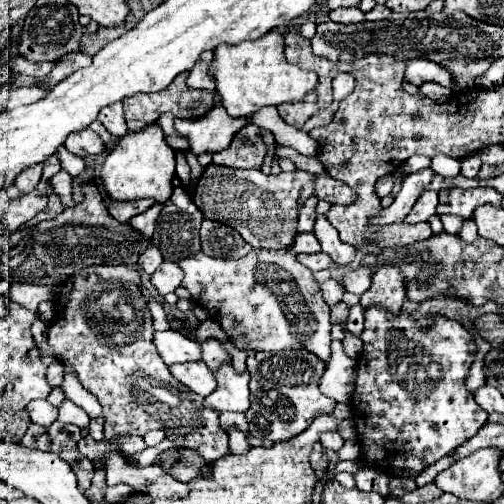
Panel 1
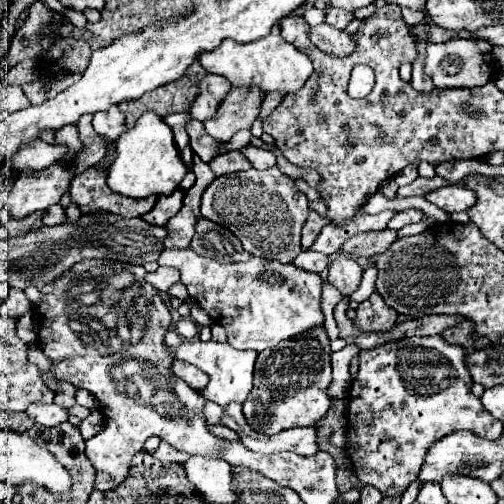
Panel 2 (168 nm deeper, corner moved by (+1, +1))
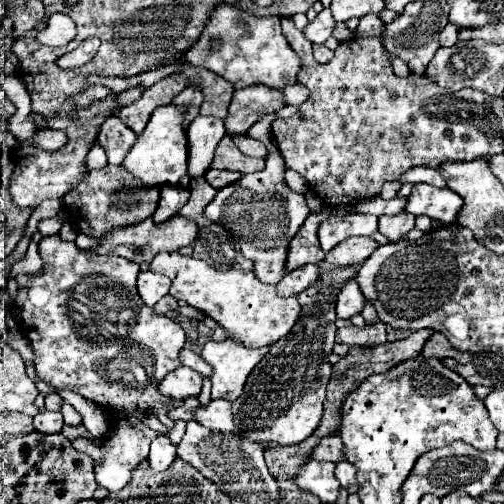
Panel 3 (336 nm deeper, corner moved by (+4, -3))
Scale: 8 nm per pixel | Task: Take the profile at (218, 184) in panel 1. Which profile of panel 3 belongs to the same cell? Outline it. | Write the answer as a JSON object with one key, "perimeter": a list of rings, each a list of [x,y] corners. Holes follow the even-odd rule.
{"perimeter":[[[279,150],[267,152],[267,168],[255,174],[243,174],[241,180],[229,188],[221,188],[213,202],[205,208],[205,216],[235,236],[241,244],[243,256],[255,264],[255,278],[265,284],[277,284],[283,278],[283,262],[287,256],[287,244],[291,236],[301,228],[309,216],[309,206],[303,194],[293,192],[283,178],[285,162]]]}

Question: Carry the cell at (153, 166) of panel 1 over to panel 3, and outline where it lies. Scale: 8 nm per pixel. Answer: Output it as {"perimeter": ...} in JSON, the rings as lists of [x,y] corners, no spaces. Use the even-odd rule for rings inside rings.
{"perimeter":[[[159,106],[147,128],[139,134],[135,148],[127,154],[123,166],[143,180],[145,186],[161,186],[161,184],[179,184],[179,180],[187,174],[187,130],[183,126],[183,112],[187,112],[185,106]]]}

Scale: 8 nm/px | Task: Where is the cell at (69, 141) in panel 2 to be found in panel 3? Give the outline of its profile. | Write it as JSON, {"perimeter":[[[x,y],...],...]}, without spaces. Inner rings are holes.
{"perimeter":[[[45,128],[45,130],[35,130],[33,138],[31,138],[31,144],[35,148],[41,148],[41,150],[59,150],[67,144],[67,134],[63,130],[51,130],[51,128]]]}

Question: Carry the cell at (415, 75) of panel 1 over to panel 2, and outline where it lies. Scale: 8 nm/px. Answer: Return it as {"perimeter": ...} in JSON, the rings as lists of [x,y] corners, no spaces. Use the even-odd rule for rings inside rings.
{"perimeter":[[[452,40],[444,44],[428,44],[424,72],[432,78],[436,88],[474,88],[484,86],[494,78],[492,56],[482,56],[474,40]]]}

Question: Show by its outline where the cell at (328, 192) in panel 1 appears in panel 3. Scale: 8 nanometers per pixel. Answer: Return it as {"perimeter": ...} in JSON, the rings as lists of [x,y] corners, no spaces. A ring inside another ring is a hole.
{"perimeter":[[[231,134],[231,140],[235,142],[235,146],[237,146],[243,154],[259,156],[259,158],[265,158],[265,154],[267,154],[267,148],[265,148],[259,140],[249,138],[247,134]]]}

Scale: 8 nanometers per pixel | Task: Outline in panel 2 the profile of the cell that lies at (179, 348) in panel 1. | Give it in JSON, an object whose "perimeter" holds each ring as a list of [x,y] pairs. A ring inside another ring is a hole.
{"perimeter":[[[198,338],[186,340],[180,346],[170,346],[170,350],[174,352],[174,358],[194,364],[210,376],[208,390],[200,392],[206,400],[216,402],[222,408],[226,408],[230,402],[240,402],[242,404],[246,400],[246,396],[250,394],[250,390],[252,390],[252,370],[254,370],[254,360],[256,360],[254,350],[236,350],[228,342],[224,342],[224,344],[202,342]]]}

